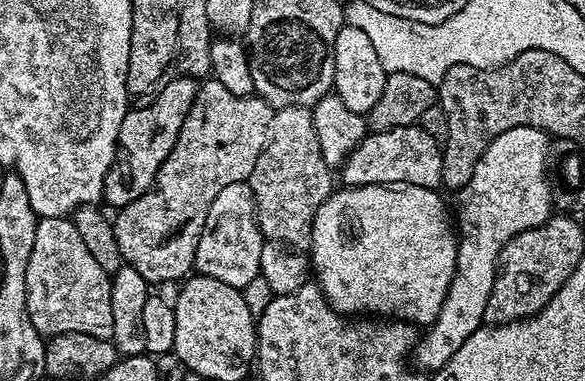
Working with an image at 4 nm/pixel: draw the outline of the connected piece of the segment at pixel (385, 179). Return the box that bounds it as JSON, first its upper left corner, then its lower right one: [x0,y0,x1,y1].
[339,124,443,190]

